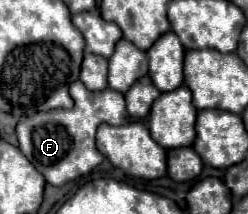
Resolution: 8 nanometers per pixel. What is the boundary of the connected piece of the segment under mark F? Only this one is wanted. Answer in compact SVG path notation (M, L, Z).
M76 80L74 84L70 84L70 96L74 100L74 106L70 110L36 112L34 116L24 116L16 126L22 154L52 186L72 182L96 168L104 160L104 156L96 150L94 136L98 124L106 122L112 126L120 126L128 118L124 94L114 92L112 88L104 88L102 92L90 92L80 80Z

